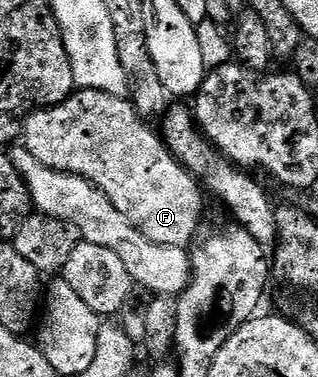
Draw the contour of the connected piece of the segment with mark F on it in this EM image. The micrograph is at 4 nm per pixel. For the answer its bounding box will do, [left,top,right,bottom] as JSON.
[20,88,207,248]

